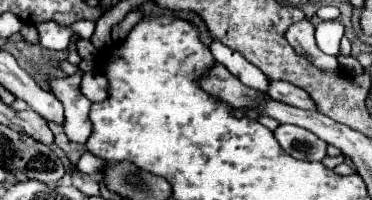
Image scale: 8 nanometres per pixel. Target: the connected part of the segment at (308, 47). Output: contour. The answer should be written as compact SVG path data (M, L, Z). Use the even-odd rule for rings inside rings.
M304 18L304 20L300 20L300 22L294 22L294 24L288 28L286 40L290 42L290 46L292 46L298 54L306 56L306 58L308 58L312 64L316 64L318 68L328 70L328 72L336 72L338 60L336 60L334 56L324 54L324 52L316 46L316 40L314 40L314 24L312 24L308 18Z

